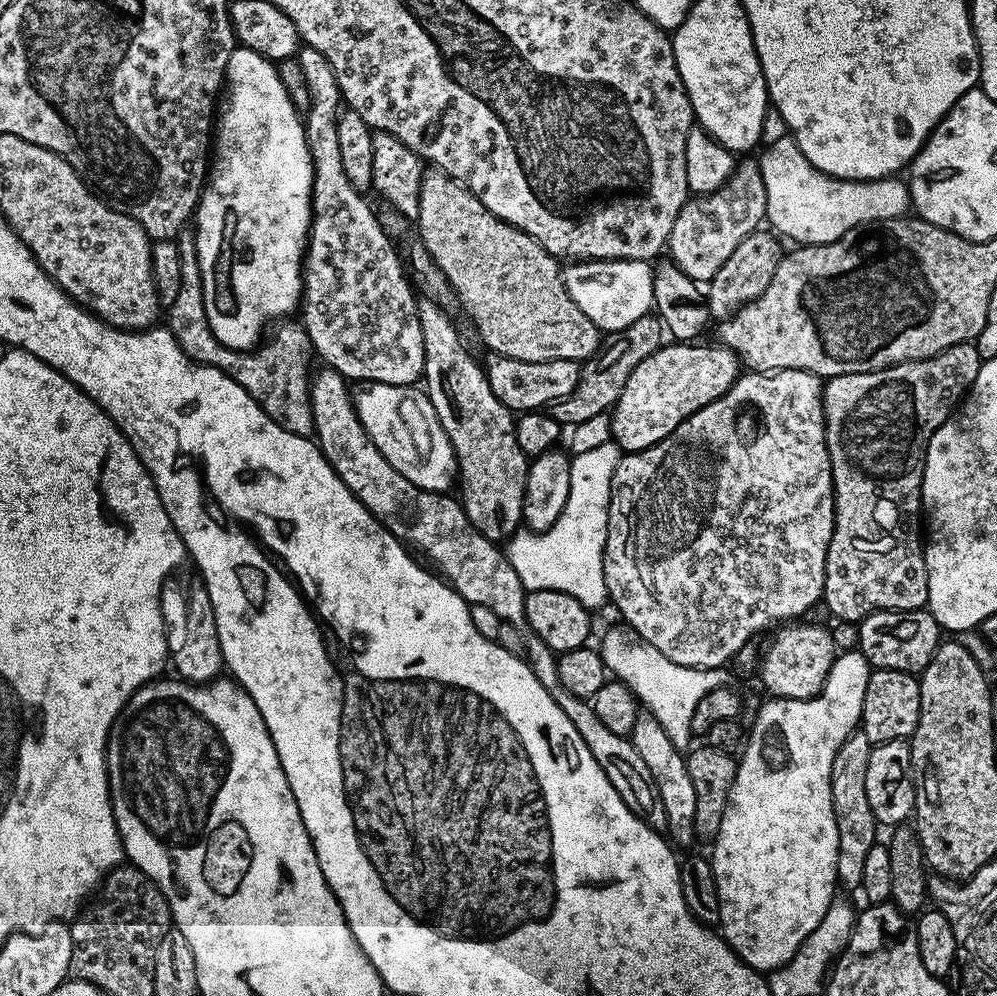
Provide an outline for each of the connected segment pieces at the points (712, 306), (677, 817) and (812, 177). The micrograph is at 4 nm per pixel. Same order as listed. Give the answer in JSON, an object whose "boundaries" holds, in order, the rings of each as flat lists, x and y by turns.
{"boundaries":[[[757,230,751,232,746,238,742,238,742,242,738,242,734,254,730,254,730,258,726,258,726,262,722,262,722,270,718,270,718,274,714,274,714,278,707,281,708,314,713,321,729,320,739,308,746,306,754,298,758,298,762,294,762,290,766,290,766,286,770,286,770,278,774,278,780,265,782,240,779,235,773,234,771,231,768,231,769,233,764,231]],[[647,710,641,711,640,716,634,722,634,730,630,739,634,750,638,750,642,762,646,762,650,774,654,774,658,794,662,794,662,806,666,806,668,815,666,832,671,843,676,846,693,843,696,840,696,831,694,830,694,802,696,799,694,798,694,782,690,778,685,753,676,748,674,742,670,742,666,730,662,730,662,722,658,722,658,718,654,718]],[[791,134,783,135,758,156,762,182,766,182,766,220,781,237,789,236,800,246,829,244,859,224,894,220,909,211,908,186,903,179,840,180,828,176,804,157]]]}

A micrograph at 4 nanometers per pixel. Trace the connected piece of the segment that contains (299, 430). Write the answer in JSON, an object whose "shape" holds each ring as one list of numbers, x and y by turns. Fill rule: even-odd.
{"shape":[[185,230,180,233,178,243,182,258,182,290,178,290,174,302,167,305,166,327,174,334,180,349,188,355,193,364,214,366,230,378,234,378,234,382,238,382,238,386,242,386,242,390,246,390,246,394,250,394,250,398,254,398,262,411,278,426,282,426,282,430,311,437,315,433,315,422,311,412,309,381,314,368,314,349,310,342,310,334,306,334,303,323,296,318,281,319,255,350,231,348,218,342,206,318,204,287,200,281,195,235]]}

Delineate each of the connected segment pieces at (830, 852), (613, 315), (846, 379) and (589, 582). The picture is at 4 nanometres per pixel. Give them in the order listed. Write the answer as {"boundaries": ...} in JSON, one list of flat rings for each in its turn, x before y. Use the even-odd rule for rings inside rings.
{"boundaries":[[[859,650,841,651,819,696,811,696,809,700,768,698,757,710,752,728,750,724,720,834,711,845,710,859,718,886,719,931,738,958,758,973,767,974,786,966,814,926,822,922,837,895,838,822,834,822,830,798,830,770,834,756,842,750,842,742,860,728,862,702,873,671]],[[589,260,587,262,572,262,563,269,564,285,574,298,574,306,594,322,594,326,599,328,601,333,611,334,620,332,626,326,638,322,638,318,649,315,653,311,654,305,654,278,652,273,653,265,646,260]],[[965,342,950,346,944,352,925,360,904,360,901,364,892,364,876,372,862,374,842,374,831,377,823,385,822,401,824,404,824,434,828,441,828,456,832,460,832,486,836,497,836,521,826,554,826,574,824,575,823,607,833,612,837,621,859,622,872,612,914,612,923,609,928,602,928,575,924,565,924,545,922,543,922,524,918,517,922,512,920,487,924,477,924,459,930,438,942,422,946,422,972,388,974,378,978,378,981,358,975,343],[844,424,844,452,840,449,840,427]],[[615,442,596,444,571,457,570,494,562,514,545,532,517,530,506,544,506,555,514,574,528,591,558,590,578,598,589,610,609,603,604,581,604,547,608,537,608,507,612,497,612,479,622,449]]]}

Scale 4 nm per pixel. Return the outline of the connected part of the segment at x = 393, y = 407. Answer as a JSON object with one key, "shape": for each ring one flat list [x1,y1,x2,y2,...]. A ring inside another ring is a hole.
{"shape":[[370,382,353,393,354,408,357,416,371,438,373,444,414,486,427,492,447,493,448,488,457,483,458,469,456,455,450,438,446,438,446,430,442,430,442,422,438,422,438,414,434,414,434,406,430,402,427,391,419,387,403,384,380,384]]}

